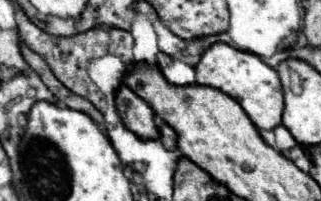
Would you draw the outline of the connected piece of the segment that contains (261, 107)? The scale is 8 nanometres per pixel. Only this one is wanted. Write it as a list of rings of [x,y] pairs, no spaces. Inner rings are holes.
[[[213,44],[195,66],[195,82],[203,86],[213,86],[241,104],[251,122],[259,130],[273,130],[281,124],[283,114],[283,90],[281,80],[273,68],[269,68],[259,56],[231,48],[227,44]]]

